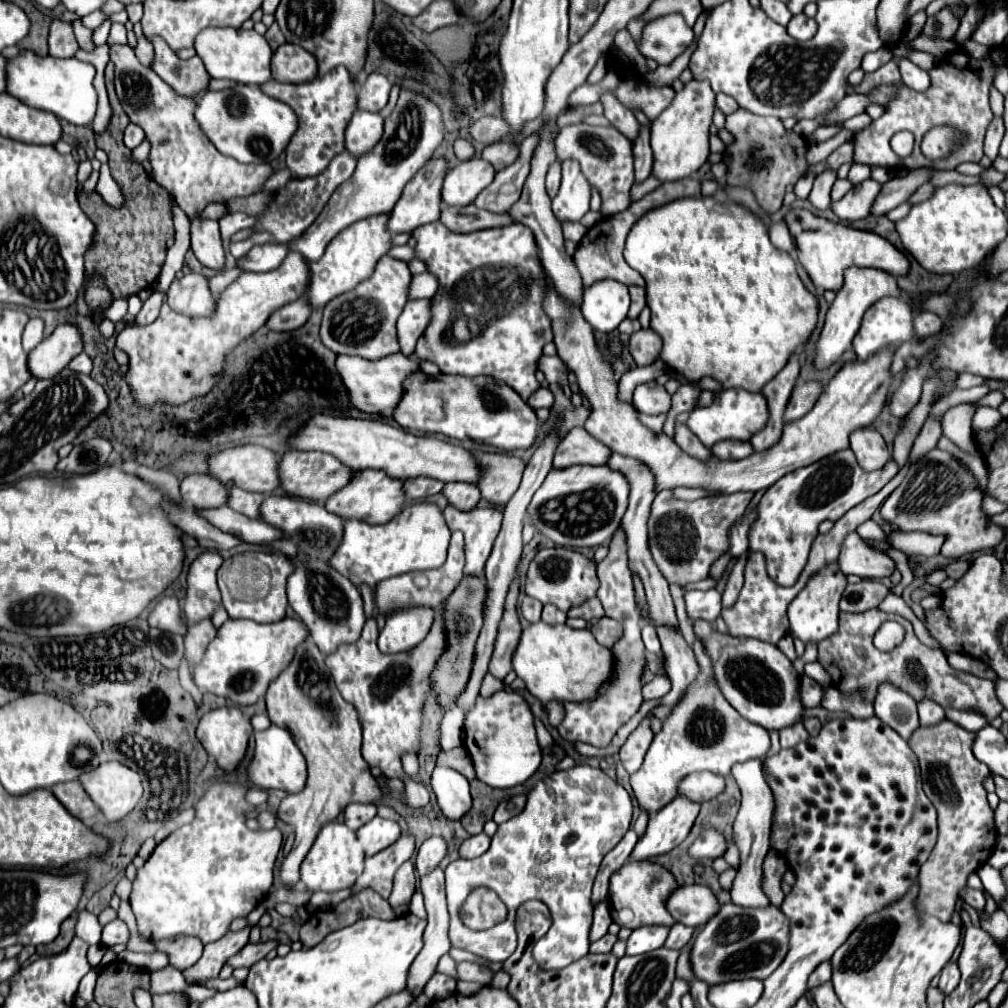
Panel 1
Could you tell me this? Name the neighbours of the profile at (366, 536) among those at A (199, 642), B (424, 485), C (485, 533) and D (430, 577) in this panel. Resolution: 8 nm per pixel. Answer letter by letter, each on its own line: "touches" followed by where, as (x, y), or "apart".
A: apart
B: touches (417, 500)
C: touches (446, 522)
D: touches (420, 570)

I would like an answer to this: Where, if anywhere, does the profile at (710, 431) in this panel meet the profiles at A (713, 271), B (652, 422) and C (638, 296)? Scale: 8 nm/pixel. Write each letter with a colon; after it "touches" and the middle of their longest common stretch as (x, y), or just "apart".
A: touches (742, 389)
B: apart
C: apart

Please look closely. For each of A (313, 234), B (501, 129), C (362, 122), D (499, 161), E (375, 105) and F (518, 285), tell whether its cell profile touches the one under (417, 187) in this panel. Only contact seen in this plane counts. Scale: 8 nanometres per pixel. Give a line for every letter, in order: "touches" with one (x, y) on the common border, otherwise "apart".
A: touches (408, 182)
B: apart
C: apart
D: apart
E: apart
F: touches (423, 225)

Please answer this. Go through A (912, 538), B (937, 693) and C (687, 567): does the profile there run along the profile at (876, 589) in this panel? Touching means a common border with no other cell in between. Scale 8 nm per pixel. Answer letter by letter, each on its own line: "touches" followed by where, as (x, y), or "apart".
A: apart
B: touches (858, 612)
C: apart

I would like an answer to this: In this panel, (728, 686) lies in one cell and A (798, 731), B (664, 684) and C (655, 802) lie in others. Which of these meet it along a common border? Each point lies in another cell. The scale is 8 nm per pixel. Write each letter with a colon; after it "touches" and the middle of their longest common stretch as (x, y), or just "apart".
A: touches (790, 725)
B: apart
C: touches (722, 691)

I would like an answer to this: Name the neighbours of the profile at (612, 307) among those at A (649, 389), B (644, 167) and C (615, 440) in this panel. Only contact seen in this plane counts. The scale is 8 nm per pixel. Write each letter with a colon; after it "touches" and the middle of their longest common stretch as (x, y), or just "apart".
A: apart
B: apart
C: touches (585, 319)

